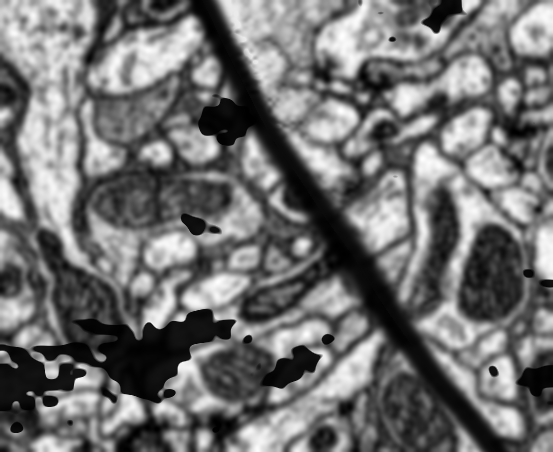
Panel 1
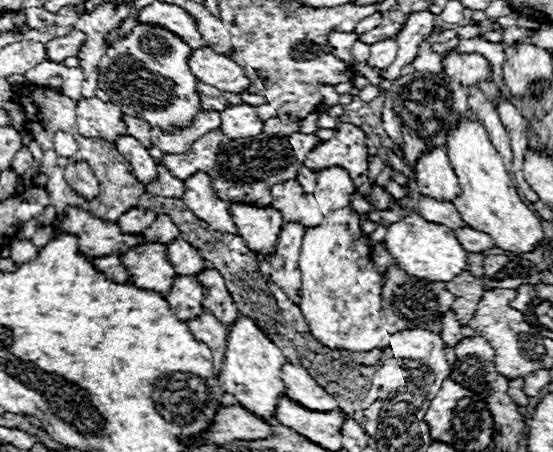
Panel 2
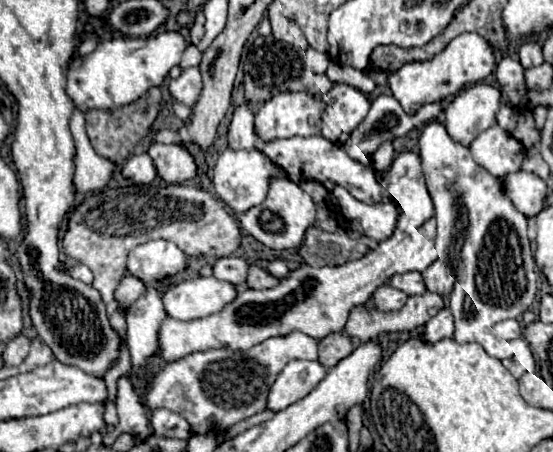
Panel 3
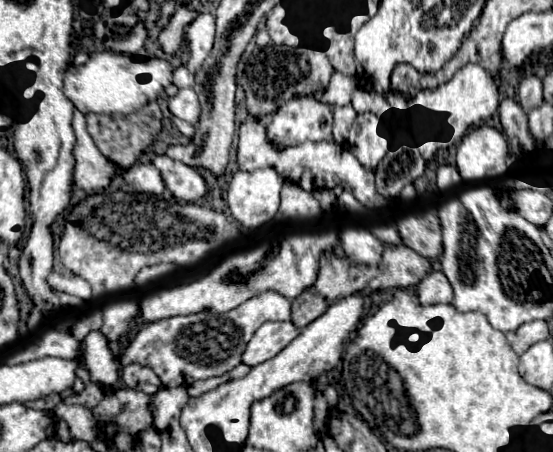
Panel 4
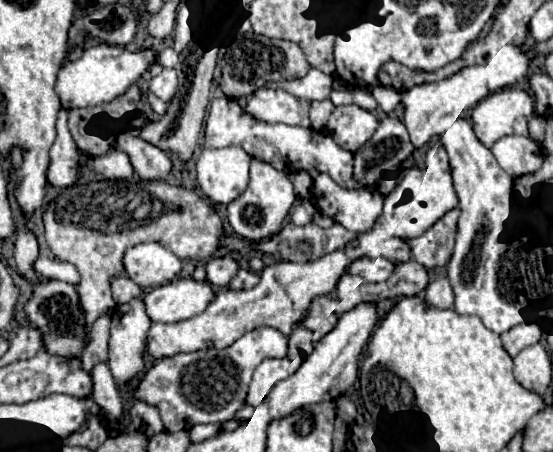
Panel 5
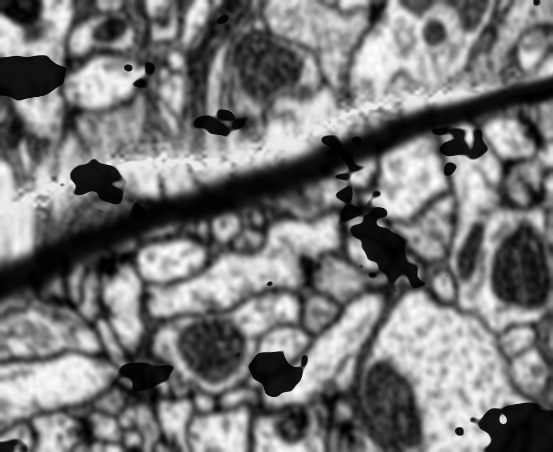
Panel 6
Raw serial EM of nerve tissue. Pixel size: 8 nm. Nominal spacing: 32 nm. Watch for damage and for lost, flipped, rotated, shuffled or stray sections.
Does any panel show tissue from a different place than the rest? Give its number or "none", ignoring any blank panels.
2

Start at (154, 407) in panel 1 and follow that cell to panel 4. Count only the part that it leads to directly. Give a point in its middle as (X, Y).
(139, 378)

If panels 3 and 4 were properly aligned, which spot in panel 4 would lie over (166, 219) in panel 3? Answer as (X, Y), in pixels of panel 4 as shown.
(178, 241)

